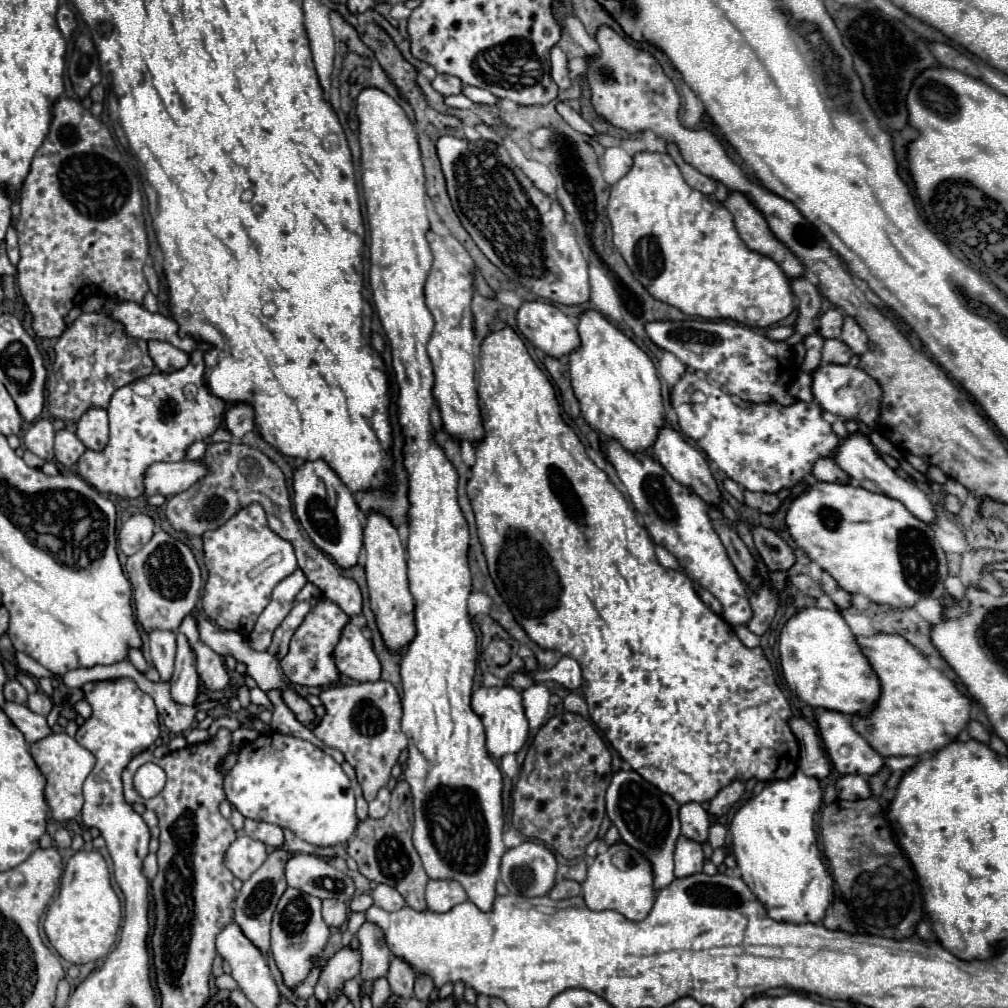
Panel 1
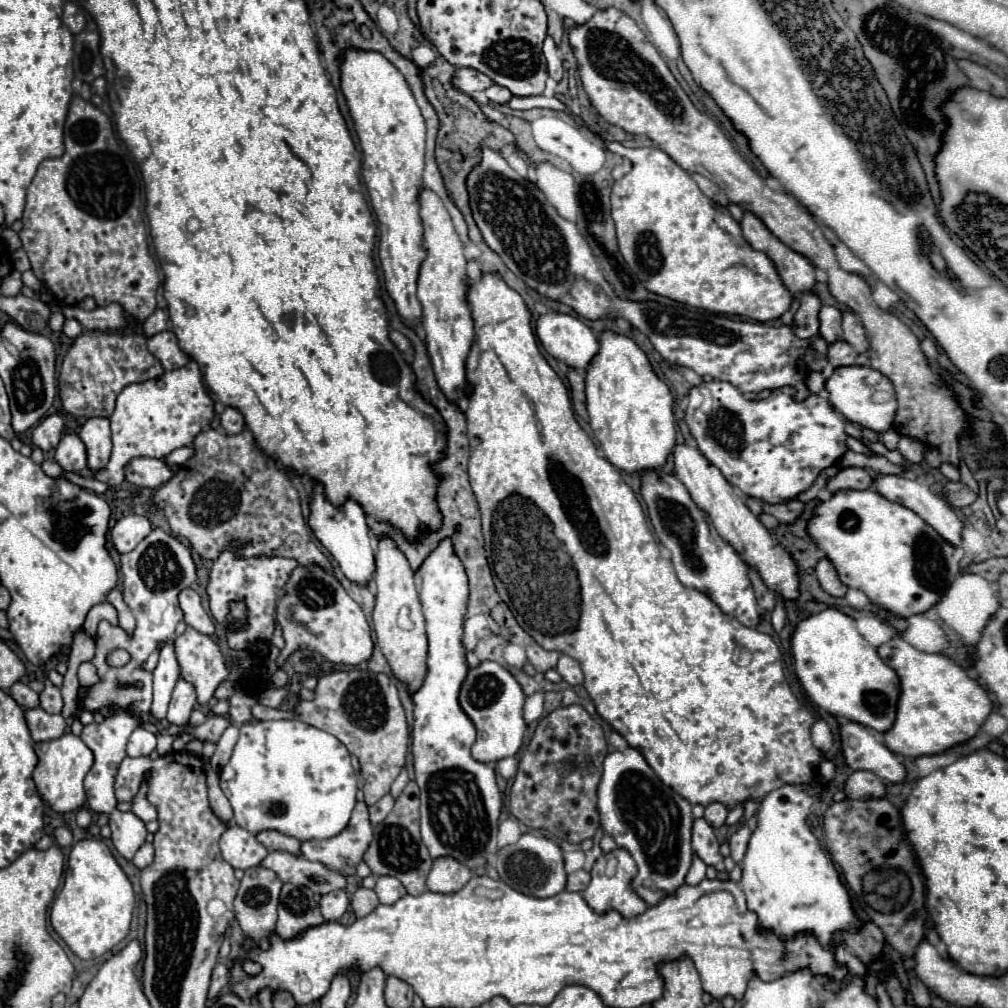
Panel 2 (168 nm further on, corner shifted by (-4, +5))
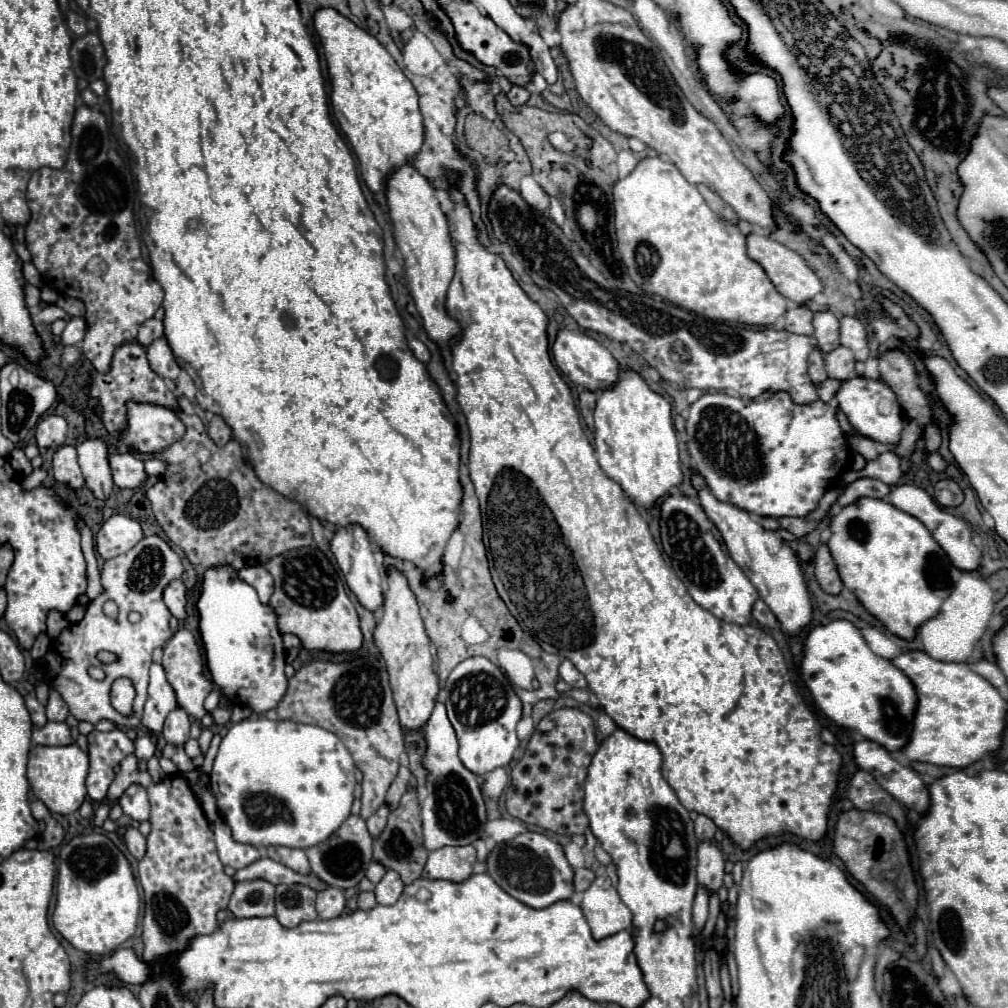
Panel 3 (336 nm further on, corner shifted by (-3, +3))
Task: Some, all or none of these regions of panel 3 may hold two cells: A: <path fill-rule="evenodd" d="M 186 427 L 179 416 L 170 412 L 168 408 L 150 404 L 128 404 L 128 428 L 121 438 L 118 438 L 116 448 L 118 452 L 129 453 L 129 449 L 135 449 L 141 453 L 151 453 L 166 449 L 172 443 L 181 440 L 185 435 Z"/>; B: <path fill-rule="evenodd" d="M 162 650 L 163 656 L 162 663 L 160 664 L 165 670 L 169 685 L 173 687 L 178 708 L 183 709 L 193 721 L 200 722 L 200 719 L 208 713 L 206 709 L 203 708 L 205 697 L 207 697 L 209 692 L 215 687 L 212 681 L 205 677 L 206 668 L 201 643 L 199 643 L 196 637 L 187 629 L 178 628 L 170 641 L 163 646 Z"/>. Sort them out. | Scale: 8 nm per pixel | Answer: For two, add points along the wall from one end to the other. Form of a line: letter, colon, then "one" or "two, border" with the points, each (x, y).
A: one
B: one

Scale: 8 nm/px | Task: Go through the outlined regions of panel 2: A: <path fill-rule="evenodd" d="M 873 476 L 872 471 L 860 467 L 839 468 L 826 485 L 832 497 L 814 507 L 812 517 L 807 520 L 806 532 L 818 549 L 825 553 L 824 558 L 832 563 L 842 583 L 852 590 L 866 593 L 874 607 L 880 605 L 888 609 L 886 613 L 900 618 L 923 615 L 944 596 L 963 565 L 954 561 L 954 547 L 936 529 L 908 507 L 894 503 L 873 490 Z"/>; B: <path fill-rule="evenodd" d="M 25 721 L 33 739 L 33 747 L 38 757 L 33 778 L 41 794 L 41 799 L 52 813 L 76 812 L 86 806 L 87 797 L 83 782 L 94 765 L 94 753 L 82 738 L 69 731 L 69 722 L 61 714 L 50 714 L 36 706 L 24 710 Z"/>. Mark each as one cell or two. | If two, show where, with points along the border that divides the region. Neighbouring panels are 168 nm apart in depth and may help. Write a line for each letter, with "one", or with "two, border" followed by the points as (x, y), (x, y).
A: two, border (871, 488), (845, 488), (832, 493)
B: two, border (68, 731), (65, 731), (56, 738), (33, 742)

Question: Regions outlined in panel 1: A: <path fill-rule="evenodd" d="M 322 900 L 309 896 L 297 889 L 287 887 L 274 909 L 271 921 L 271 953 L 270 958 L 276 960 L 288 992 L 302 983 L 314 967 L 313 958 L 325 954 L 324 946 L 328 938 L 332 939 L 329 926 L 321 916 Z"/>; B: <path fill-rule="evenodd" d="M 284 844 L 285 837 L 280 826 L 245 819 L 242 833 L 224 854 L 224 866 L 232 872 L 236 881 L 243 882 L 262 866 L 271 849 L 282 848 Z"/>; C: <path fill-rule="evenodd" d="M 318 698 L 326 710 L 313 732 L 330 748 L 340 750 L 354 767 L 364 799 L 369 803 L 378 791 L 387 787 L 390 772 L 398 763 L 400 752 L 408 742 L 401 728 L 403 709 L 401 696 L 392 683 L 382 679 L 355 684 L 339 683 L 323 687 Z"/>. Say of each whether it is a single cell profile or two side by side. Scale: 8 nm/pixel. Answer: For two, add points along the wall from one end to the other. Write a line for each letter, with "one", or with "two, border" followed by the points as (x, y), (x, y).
A: one
B: two, border (241, 835), (258, 839), (270, 849)
C: one

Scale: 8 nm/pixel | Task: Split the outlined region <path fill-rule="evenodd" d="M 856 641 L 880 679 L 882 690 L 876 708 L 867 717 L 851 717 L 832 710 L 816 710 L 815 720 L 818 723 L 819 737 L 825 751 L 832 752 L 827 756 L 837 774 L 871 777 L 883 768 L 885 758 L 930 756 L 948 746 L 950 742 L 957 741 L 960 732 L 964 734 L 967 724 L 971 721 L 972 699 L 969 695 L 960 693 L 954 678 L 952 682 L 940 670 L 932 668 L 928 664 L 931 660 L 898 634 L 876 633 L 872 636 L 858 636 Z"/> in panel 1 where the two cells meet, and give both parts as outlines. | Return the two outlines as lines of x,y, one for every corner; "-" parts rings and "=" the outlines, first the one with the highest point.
876,633
872,636
856,637
857,644
866,659
869,660
874,672
881,682
881,695
872,714
867,717
853,716
853,725
858,734
868,741
868,744
884,758
894,757
919,757
930,756
930,754
940,751
950,742
957,741
960,732
964,734
967,724
971,721
971,697
960,693
956,686
956,680
948,680
940,670
932,668
930,659
924,656
906,640
898,634
=
821,709
816,710
815,717
818,723
819,737
821,737
825,751
832,752
832,754
827,754
827,756
837,774
840,776
859,775
871,777
880,772
880,769
885,764
885,758
875,752
874,748
868,744
868,741
856,732
851,715

